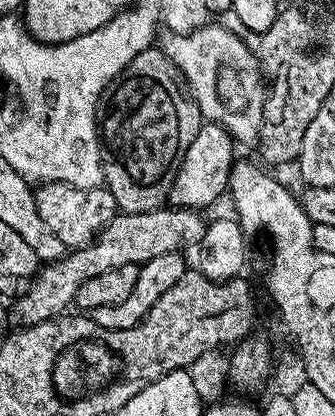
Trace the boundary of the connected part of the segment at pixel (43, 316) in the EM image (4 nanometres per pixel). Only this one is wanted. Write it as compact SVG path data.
M168 205L143 213L119 213L93 242L70 250L60 261L46 262L38 270L31 286L16 300L18 317L25 325L56 319L74 306L83 281L99 277L99 273L107 273L107 269L119 269L119 265L143 265L163 253L184 252L185 247L196 248L205 232L207 219L203 216L201 211L193 211L189 207Z

